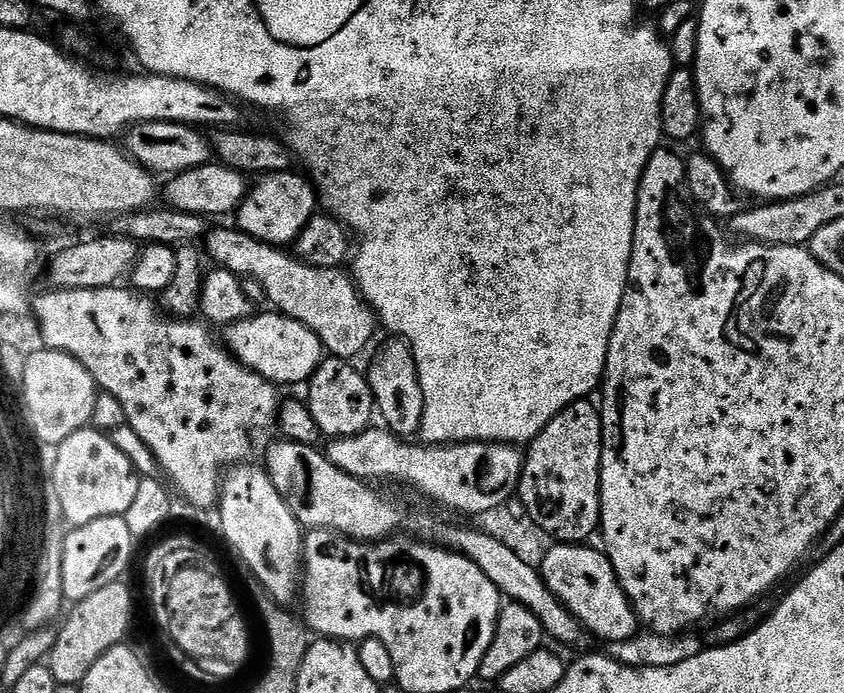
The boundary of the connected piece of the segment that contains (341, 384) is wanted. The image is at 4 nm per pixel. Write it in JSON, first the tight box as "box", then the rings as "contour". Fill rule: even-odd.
{"box":[306,358,378,437],"contour":[[[325,358],[306,385],[307,408],[325,437],[357,436],[373,427],[372,415],[375,417],[378,412],[375,396],[368,385],[367,375],[354,365],[339,358]]]}

